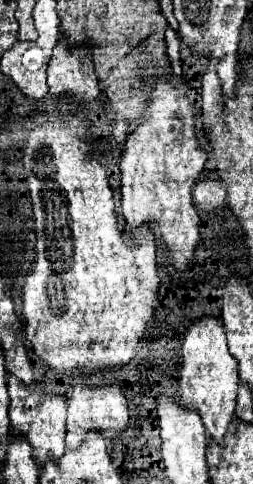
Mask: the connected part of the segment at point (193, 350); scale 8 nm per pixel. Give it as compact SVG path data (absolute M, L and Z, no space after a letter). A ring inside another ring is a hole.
M201 317L195 321L183 341L183 367L179 379L179 399L185 407L191 407L201 413L203 425L207 427L209 435L215 441L223 441L229 421L235 413L235 399L237 399L237 361L229 353L225 345L225 327L221 325L219 317Z

